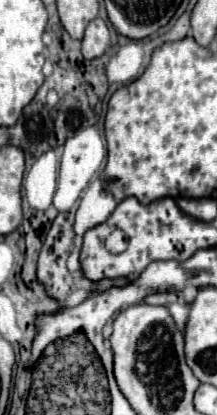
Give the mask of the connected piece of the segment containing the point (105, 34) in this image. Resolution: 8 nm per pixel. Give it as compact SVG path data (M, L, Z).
M94 18L84 32L84 40L82 40L82 54L86 60L98 58L102 54L106 54L106 48L110 44L110 32L108 26L102 18Z

